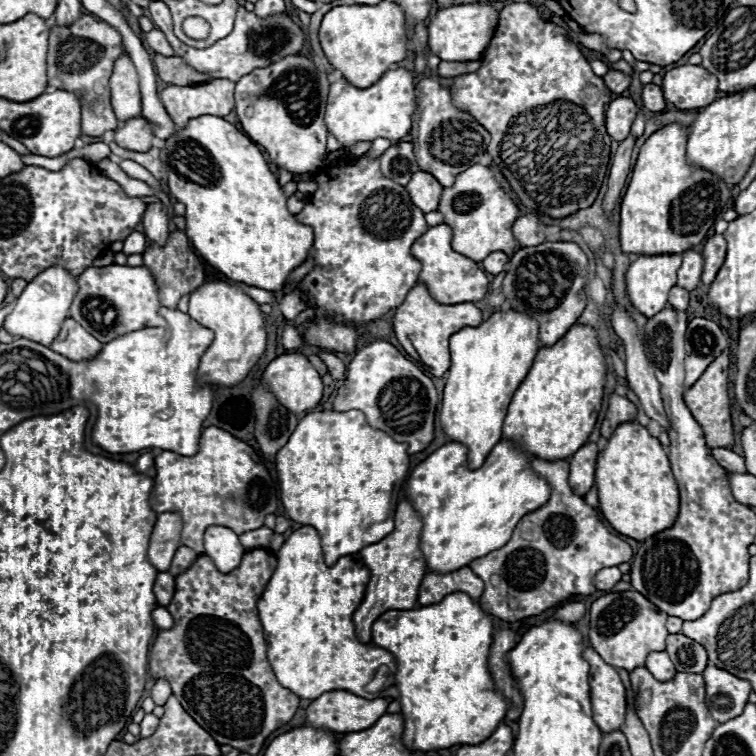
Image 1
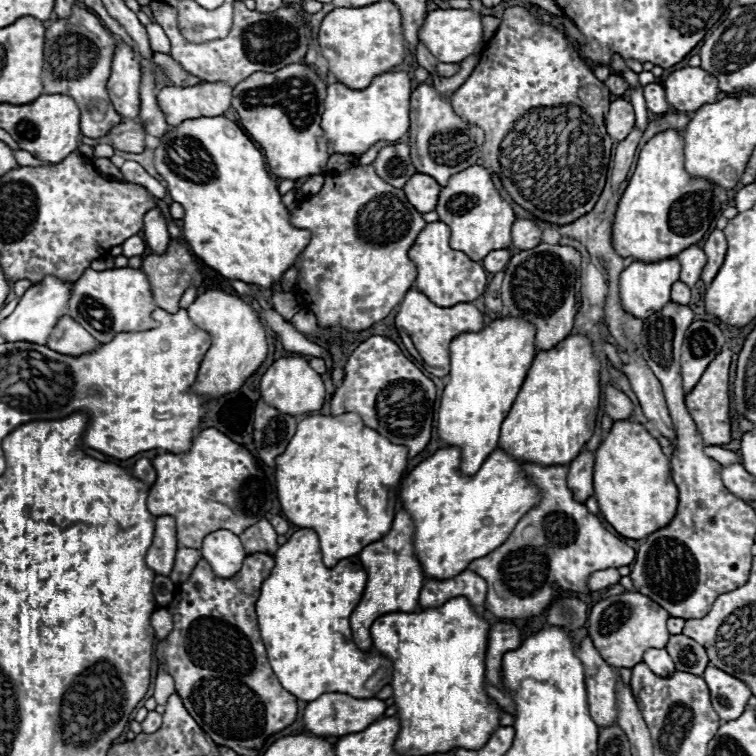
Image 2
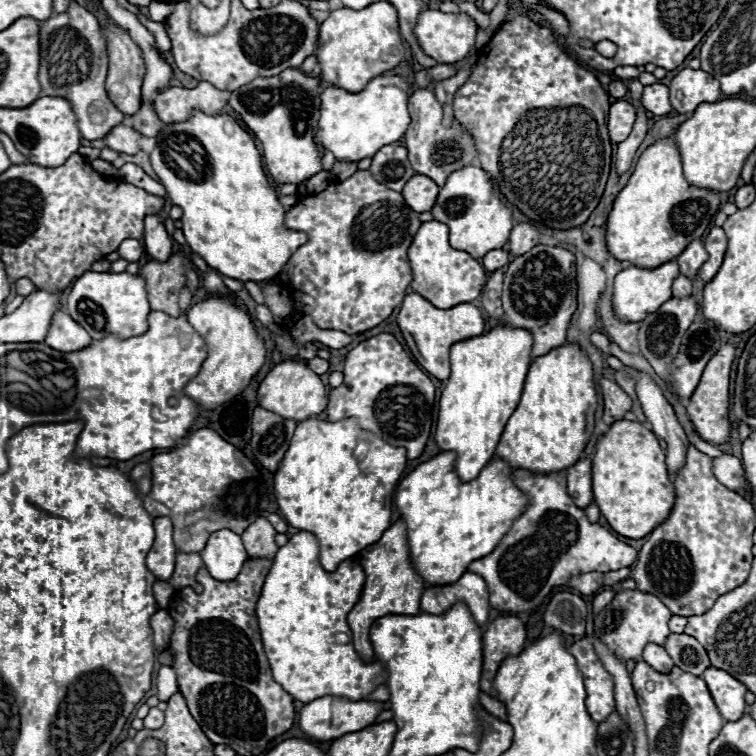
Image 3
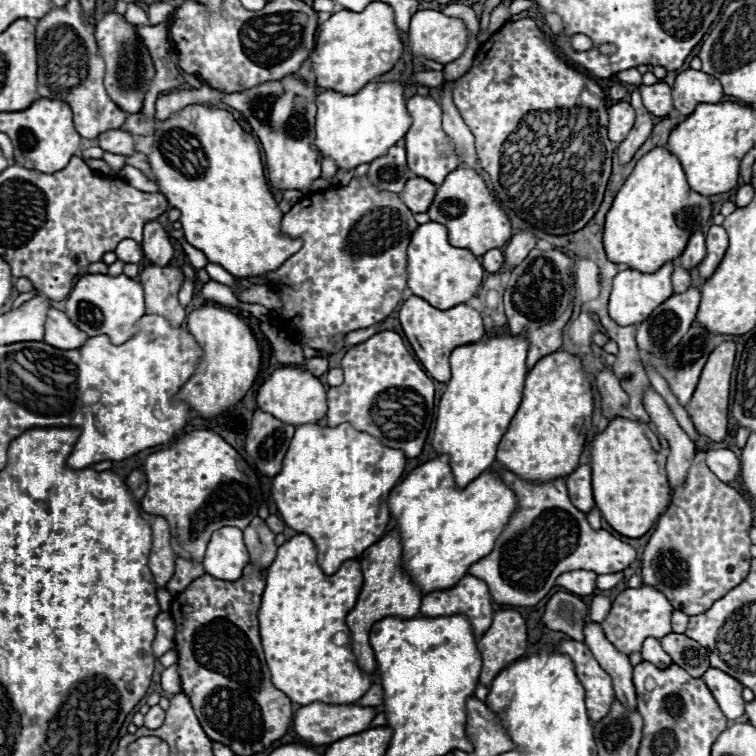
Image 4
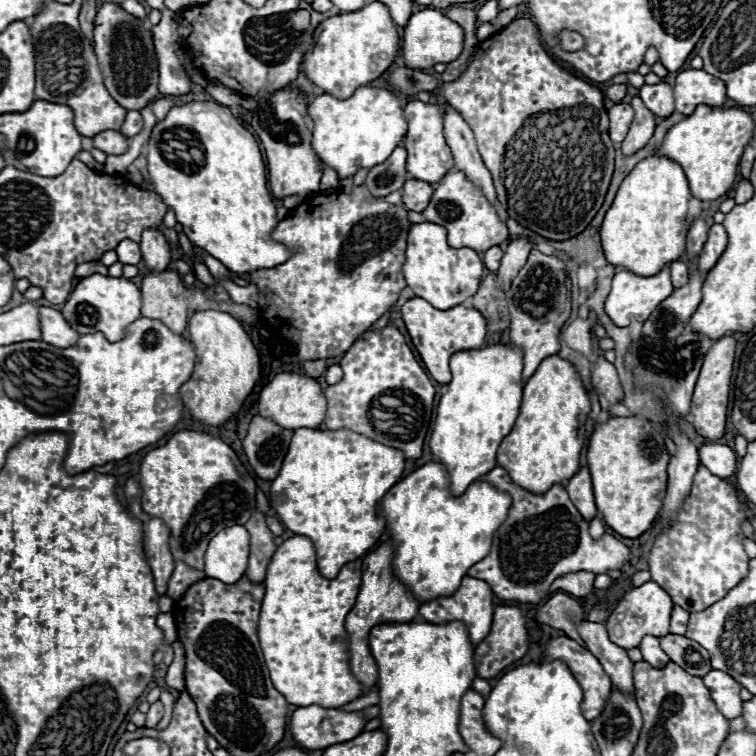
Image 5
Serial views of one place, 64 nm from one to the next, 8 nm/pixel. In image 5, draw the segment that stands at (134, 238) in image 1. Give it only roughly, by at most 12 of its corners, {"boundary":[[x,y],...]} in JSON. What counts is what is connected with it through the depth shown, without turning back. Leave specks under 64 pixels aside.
{"boundary":[[120,242],[118,262],[136,266],[142,260],[136,242]]}

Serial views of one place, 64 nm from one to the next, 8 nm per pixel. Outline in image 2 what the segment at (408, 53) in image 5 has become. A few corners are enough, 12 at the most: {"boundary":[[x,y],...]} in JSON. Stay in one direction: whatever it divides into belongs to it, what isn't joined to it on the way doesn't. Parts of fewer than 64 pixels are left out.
{"boundary":[[432,10],[418,38],[438,62],[478,54],[474,10]]}

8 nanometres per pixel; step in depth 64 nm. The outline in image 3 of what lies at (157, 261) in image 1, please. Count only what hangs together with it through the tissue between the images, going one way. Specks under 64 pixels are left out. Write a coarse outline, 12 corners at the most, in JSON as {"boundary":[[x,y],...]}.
{"boundary":[[184,252],[150,260],[146,280],[152,310],[180,316],[178,294],[192,262]]}

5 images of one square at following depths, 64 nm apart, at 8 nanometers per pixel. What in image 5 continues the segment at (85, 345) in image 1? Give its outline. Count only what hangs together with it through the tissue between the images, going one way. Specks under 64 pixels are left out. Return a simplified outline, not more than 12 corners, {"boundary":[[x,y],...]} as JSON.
{"boundary":[[40,306],[42,340],[60,348],[74,346],[80,334],[62,314]]}

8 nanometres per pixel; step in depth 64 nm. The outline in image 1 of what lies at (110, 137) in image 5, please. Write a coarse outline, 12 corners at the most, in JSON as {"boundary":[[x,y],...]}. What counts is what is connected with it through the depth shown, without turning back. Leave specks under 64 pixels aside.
{"boundary":[[136,116],[114,130],[120,148],[148,152],[150,124]]}

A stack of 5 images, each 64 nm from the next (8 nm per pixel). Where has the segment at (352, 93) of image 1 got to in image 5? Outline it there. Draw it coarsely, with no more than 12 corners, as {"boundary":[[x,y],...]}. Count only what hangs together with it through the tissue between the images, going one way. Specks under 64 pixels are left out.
{"boundary":[[362,86],[316,96],[312,148],[350,178],[406,134],[400,100]]}

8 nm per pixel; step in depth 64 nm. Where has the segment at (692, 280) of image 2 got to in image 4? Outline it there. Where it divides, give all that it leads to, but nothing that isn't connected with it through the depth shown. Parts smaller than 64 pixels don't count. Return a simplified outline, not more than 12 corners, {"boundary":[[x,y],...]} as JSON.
{"boundary":[[702,230],[690,236],[680,264],[692,270],[706,254]]}

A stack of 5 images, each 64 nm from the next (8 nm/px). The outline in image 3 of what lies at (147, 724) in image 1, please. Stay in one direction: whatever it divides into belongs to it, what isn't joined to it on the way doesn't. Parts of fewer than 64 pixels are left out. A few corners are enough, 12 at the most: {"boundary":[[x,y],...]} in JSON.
{"boundary":[[150,708],[144,728],[158,730],[164,724],[164,712]]}

